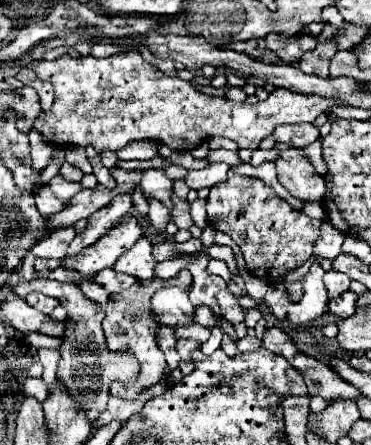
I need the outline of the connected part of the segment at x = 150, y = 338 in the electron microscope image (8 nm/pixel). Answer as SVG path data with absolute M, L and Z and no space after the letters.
M110 314L104 318L104 336L106 336L106 346L110 348L110 352L132 352L140 364L140 372L138 378L130 384L130 388L110 388L112 396L118 396L122 400L134 400L134 396L138 396L138 392L142 392L142 388L150 388L150 384L158 384L158 380L162 380L162 376L166 374L166 360L162 350L156 346L156 330L158 330L158 322L146 314L146 316L138 316L138 318L122 318L116 314Z

